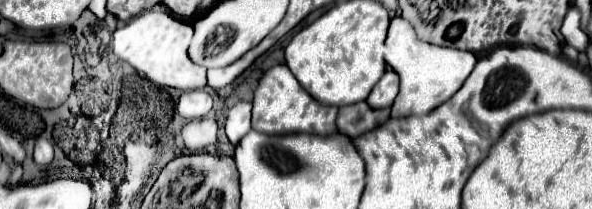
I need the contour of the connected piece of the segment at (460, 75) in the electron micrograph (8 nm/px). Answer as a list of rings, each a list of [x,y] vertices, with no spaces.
[[[394,17],[390,21],[386,37],[386,63],[400,77],[400,93],[394,99],[392,117],[406,117],[406,115],[430,113],[432,109],[448,101],[462,87],[470,71],[474,69],[476,55],[454,47],[438,47],[432,43],[424,43],[416,39],[416,33],[406,19]]]

